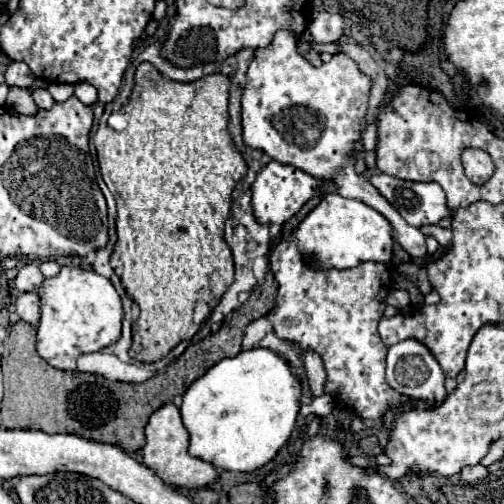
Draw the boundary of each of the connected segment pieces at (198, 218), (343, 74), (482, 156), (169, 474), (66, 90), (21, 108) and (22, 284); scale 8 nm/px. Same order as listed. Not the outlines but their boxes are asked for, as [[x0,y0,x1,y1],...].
[[92,62,246,362],[242,30,426,258],[462,148,490,184],[142,402,220,488],[48,83,74,102],[6,90,38,116],[14,264,44,292]]

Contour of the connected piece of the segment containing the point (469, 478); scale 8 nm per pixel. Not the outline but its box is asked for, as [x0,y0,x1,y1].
[460,464,488,482]

